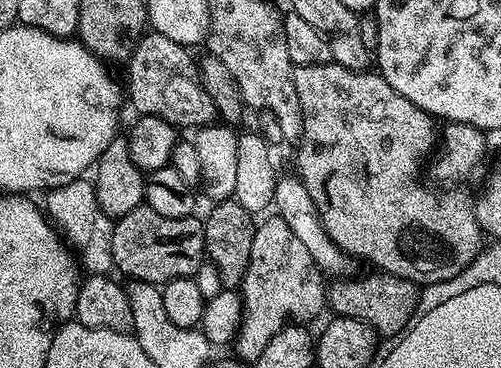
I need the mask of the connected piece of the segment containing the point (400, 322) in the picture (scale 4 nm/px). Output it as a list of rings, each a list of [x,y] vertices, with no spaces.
[[[376,270],[375,275],[359,275],[356,279],[336,278],[335,284],[327,287],[326,306],[335,310],[338,318],[353,317],[365,321],[379,337],[396,336],[406,330],[416,317],[420,288],[407,279],[388,275],[386,271]]]

